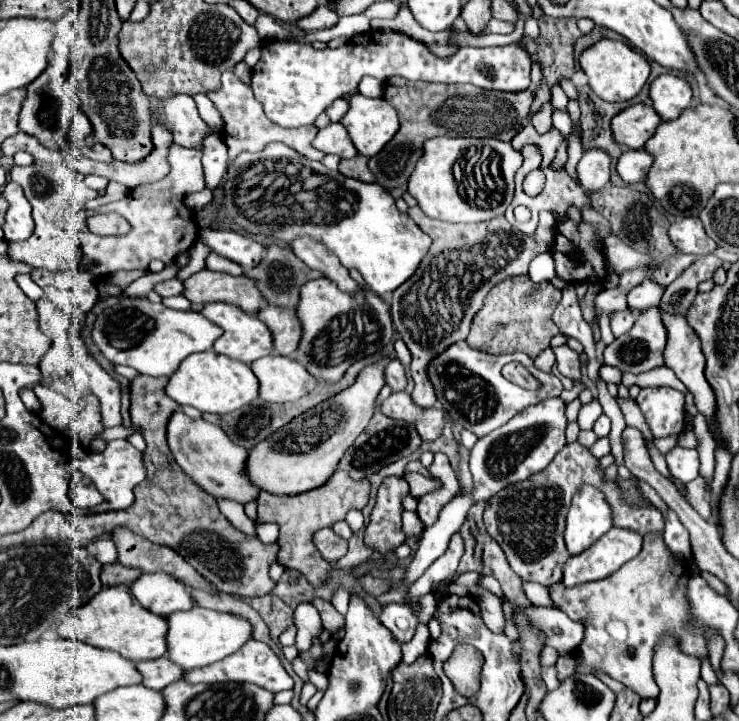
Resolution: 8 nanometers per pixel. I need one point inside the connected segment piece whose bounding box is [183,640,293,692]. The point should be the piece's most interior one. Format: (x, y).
(255, 662)

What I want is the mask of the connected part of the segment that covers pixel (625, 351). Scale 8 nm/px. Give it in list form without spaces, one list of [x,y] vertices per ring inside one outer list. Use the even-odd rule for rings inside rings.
[[[649,308],[637,316],[633,328],[627,334],[623,334],[623,338],[617,338],[613,344],[605,348],[605,364],[615,366],[621,372],[631,372],[631,374],[641,374],[653,368],[661,368],[665,366],[663,364],[665,344],[667,344],[667,332],[665,332],[661,314],[657,308]]]

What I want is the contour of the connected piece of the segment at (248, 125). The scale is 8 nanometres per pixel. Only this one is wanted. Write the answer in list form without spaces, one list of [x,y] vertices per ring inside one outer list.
[[[227,70],[223,76],[221,76],[221,90],[217,92],[211,92],[209,94],[211,102],[219,108],[223,120],[225,120],[225,144],[229,146],[229,160],[233,160],[241,150],[249,150],[249,152],[257,152],[261,148],[265,148],[269,142],[283,142],[291,148],[295,148],[301,156],[309,158],[309,160],[321,160],[323,154],[319,150],[315,150],[311,146],[311,140],[315,138],[317,134],[317,128],[315,126],[301,126],[301,128],[283,128],[279,124],[273,124],[261,104],[255,100],[251,88],[247,84],[243,84],[239,78],[233,76],[231,70]]]

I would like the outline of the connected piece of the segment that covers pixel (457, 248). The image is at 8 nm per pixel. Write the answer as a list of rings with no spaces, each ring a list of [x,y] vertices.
[[[419,206],[409,208],[407,214],[433,238],[433,246],[421,260],[415,274],[393,292],[391,318],[399,336],[413,354],[411,376],[415,378],[415,390],[411,398],[419,408],[431,408],[435,404],[435,392],[427,380],[425,366],[437,352],[443,352],[447,346],[467,338],[469,324],[475,312],[485,304],[493,286],[515,274],[527,274],[529,262],[537,254],[551,250],[555,220],[543,212],[533,240],[513,228],[505,216],[481,224],[451,224],[425,216]]]

